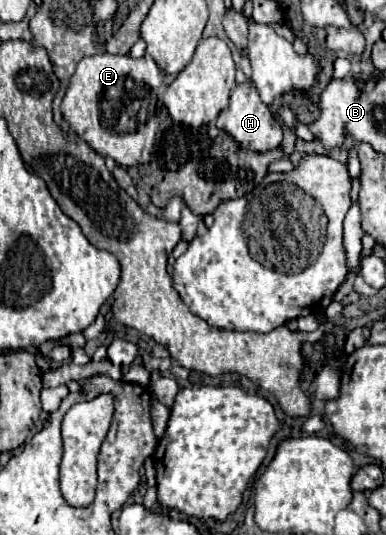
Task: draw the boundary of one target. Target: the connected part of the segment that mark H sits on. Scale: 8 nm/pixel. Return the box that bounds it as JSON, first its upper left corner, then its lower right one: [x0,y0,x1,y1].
[217,82,283,152]

